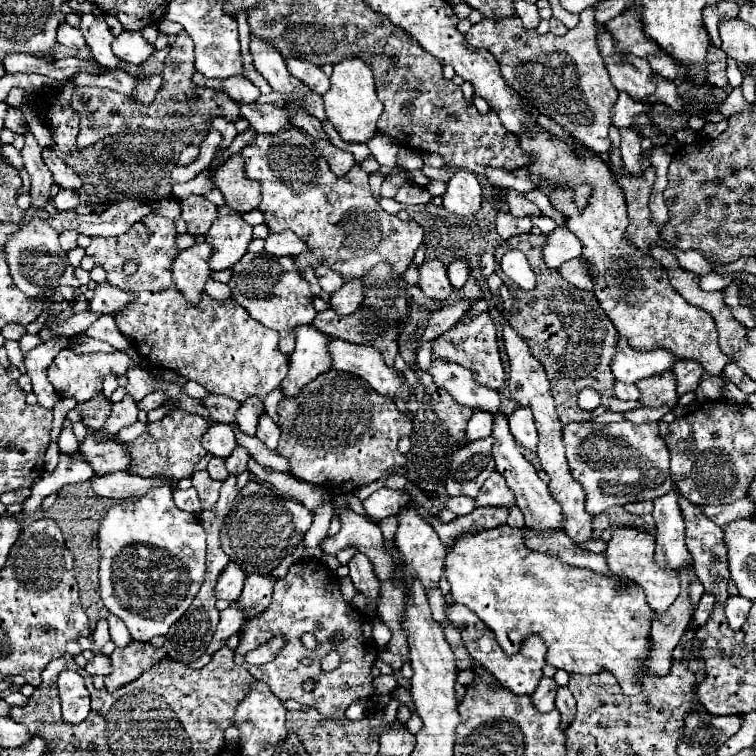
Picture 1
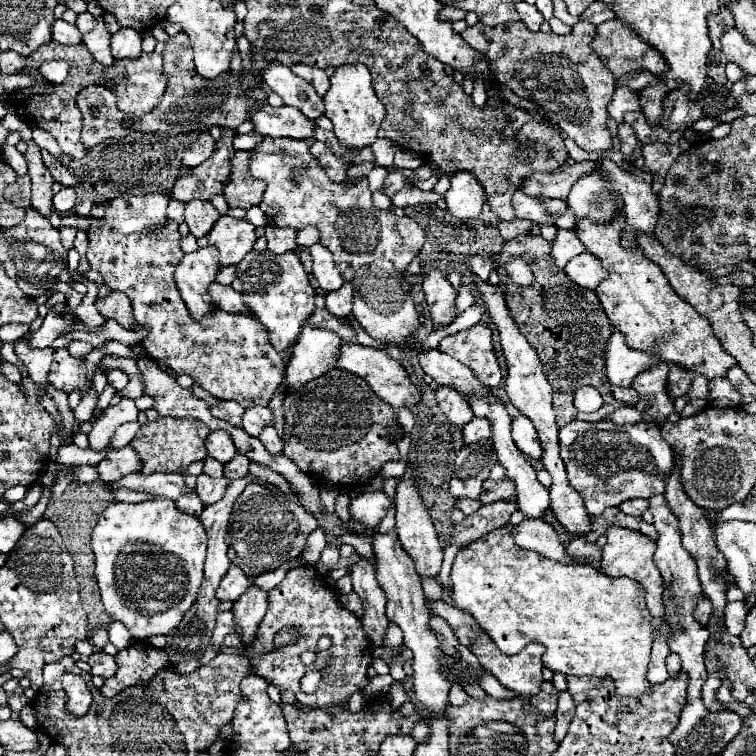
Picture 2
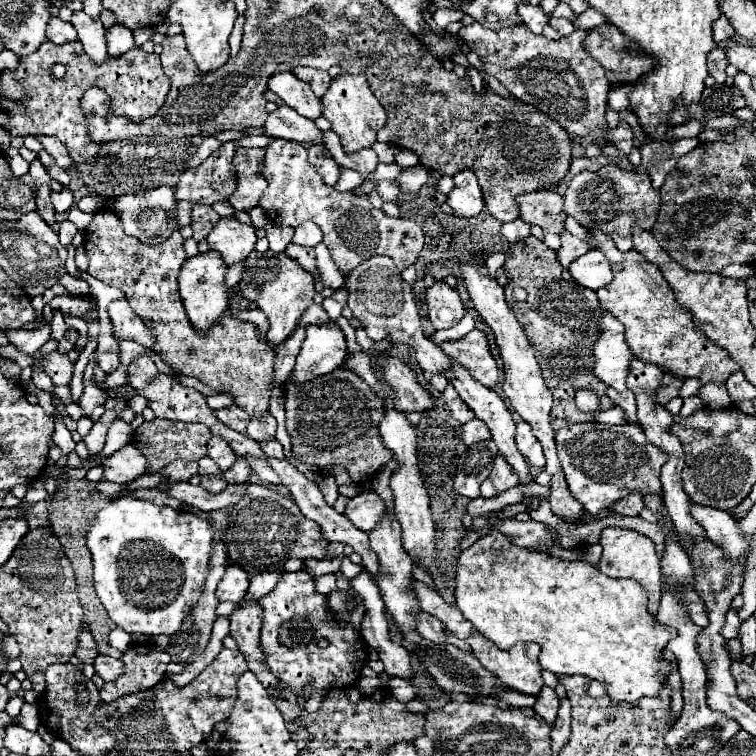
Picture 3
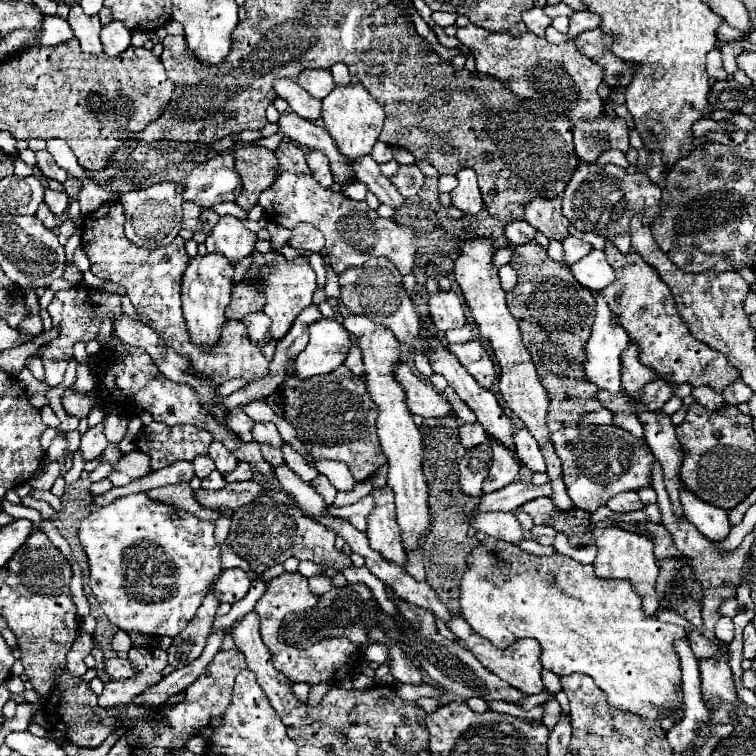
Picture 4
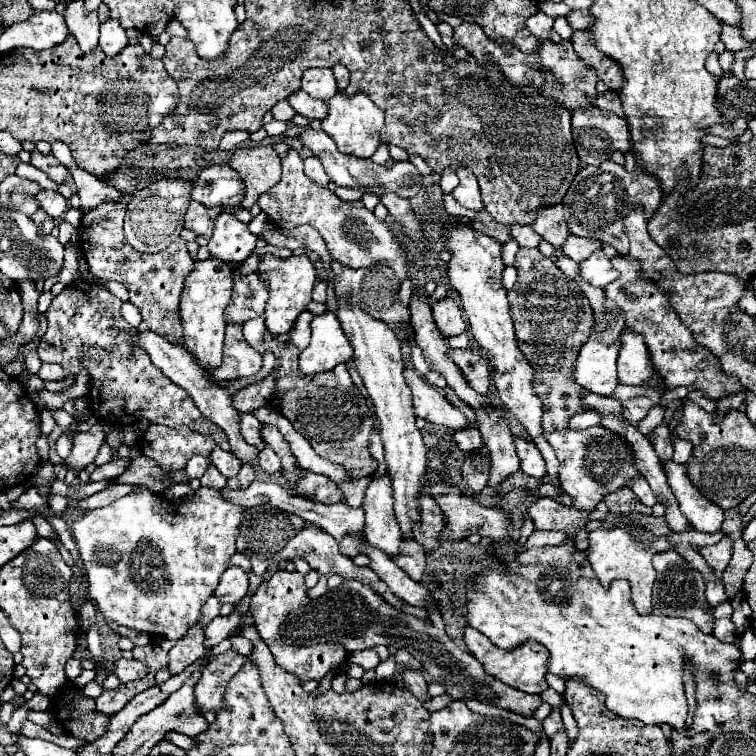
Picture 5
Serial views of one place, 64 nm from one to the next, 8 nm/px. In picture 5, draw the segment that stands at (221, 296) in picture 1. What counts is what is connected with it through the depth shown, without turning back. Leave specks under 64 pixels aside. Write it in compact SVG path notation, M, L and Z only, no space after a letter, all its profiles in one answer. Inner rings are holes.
M264 316L252 318L244 324L244 338L252 348L256 348L260 354L264 354L266 350L272 350L276 354L277 380L276 390L274 390L274 396L272 396L272 404L276 408L280 408L280 412L292 422L292 426L300 434L304 434L304 438L308 438L308 442L312 444L312 448L318 456L322 456L330 462L342 464L350 478L372 476L374 470L378 468L378 460L368 450L370 448L370 436L374 432L374 418L370 414L366 398L362 396L362 392L352 382L346 364L338 364L336 370L330 370L330 372L320 372L320 374L314 374L314 376L302 376L299 372L297 373L297 361L300 351L293 344L280 342L278 338L266 338L264 340L266 332L268 330L264 326Z

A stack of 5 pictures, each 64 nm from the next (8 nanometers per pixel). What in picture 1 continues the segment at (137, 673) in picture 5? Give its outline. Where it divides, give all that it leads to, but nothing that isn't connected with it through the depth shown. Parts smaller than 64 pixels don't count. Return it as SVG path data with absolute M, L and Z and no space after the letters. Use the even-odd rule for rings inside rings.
M96 654L96 656L86 664L84 670L86 670L90 676L96 676L96 674L108 676L108 674L112 672L112 668L110 668L110 658L104 656L104 654Z

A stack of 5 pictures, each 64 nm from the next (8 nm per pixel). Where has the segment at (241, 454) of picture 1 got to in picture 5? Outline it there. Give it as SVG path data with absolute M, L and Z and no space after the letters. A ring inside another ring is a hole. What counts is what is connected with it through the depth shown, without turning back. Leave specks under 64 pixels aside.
M244 464L234 478L228 478L228 486L230 488L246 488L252 480L254 480L254 468L252 468L252 464Z

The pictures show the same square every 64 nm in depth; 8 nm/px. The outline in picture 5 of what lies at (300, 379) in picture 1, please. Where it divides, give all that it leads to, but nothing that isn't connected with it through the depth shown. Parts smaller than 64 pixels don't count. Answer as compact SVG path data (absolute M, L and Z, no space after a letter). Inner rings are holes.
M328 312L312 320L312 340L306 350L300 352L298 364L302 374L328 372L336 364L344 364L352 356L352 344L344 334L338 318Z

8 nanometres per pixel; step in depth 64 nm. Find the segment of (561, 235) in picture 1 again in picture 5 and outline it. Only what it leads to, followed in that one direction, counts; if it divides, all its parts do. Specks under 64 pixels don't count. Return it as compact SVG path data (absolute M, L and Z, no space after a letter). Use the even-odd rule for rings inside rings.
M570 234L562 246L564 254L570 256L574 262L582 262L586 260L594 250L600 248L600 242L598 240L592 240L592 238L580 238L580 236L574 236Z

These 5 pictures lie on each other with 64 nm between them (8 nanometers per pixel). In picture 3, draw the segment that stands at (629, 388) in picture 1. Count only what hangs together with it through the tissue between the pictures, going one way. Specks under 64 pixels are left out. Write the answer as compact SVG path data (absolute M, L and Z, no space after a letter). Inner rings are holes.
M608 388L606 392L610 396L610 400L614 400L620 408L624 408L626 416L628 416L628 424L636 424L636 396L632 394L632 390L624 390L624 392L618 392L618 390L612 390Z

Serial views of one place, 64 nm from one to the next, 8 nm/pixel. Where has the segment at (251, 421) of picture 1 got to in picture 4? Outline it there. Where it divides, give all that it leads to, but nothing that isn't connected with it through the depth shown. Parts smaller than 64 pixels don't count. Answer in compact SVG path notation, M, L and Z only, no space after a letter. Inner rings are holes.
M256 422L254 428L252 428L252 438L256 442L266 442L266 444L272 444L272 446L282 446L282 438L276 430L276 426L272 426L272 422Z

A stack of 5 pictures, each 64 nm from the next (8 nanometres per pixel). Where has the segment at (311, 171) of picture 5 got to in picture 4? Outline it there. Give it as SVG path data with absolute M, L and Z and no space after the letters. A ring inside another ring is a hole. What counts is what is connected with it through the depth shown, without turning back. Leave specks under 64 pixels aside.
M310 150L306 162L308 162L310 170L312 170L312 176L314 176L324 188L330 188L330 186L334 184L332 170L330 170L330 166L328 166L328 158L324 158L324 154L320 154L318 150Z

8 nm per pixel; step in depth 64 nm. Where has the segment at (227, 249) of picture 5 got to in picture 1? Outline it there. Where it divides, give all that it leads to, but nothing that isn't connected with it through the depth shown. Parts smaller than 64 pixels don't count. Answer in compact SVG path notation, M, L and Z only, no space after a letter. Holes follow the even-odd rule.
M238 214L218 216L204 238L214 250L208 262L210 270L226 270L246 254L252 240L252 226L246 224Z

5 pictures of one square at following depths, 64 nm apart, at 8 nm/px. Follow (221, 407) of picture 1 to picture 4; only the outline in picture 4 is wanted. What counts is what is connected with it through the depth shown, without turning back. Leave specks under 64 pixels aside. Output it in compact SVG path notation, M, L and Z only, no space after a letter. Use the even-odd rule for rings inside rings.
M234 408L232 412L228 412L228 422L224 422L232 432L236 432L244 442L252 442L252 434L250 428L254 424L254 420L250 416L246 416L242 412L242 408Z

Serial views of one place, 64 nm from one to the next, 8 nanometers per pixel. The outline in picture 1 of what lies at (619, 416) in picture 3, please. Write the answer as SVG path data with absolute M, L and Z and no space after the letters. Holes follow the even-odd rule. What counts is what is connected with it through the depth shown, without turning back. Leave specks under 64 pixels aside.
M666 404L666 406L660 406L660 408L650 408L650 406L644 406L644 408L636 408L636 410L630 410L626 412L626 420L634 422L634 424L642 424L642 422L658 422L664 414L668 414L672 408Z

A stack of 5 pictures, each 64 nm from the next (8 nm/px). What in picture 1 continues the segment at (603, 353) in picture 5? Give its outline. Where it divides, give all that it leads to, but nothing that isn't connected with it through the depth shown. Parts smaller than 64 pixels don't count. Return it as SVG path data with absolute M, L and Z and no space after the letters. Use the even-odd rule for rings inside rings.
M624 338L618 340L616 356L612 358L612 374L620 382L638 382L640 378L656 376L668 370L674 370L674 364L678 358L672 358L668 350L650 350L650 352L638 352L632 350Z

